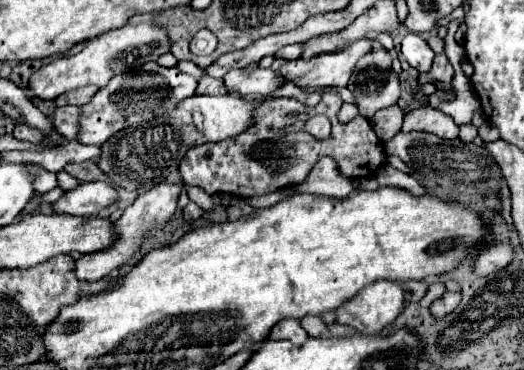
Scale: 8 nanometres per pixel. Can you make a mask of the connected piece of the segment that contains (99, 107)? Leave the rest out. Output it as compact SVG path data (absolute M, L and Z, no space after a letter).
M148 62L142 68L126 74L118 74L118 78L112 78L104 88L94 94L88 104L82 106L78 142L100 146L118 130L124 130L128 126L140 126L142 122L148 122L158 114L174 110L178 102L196 94L196 86L198 80L190 74L184 74L178 68L164 68L156 62Z

